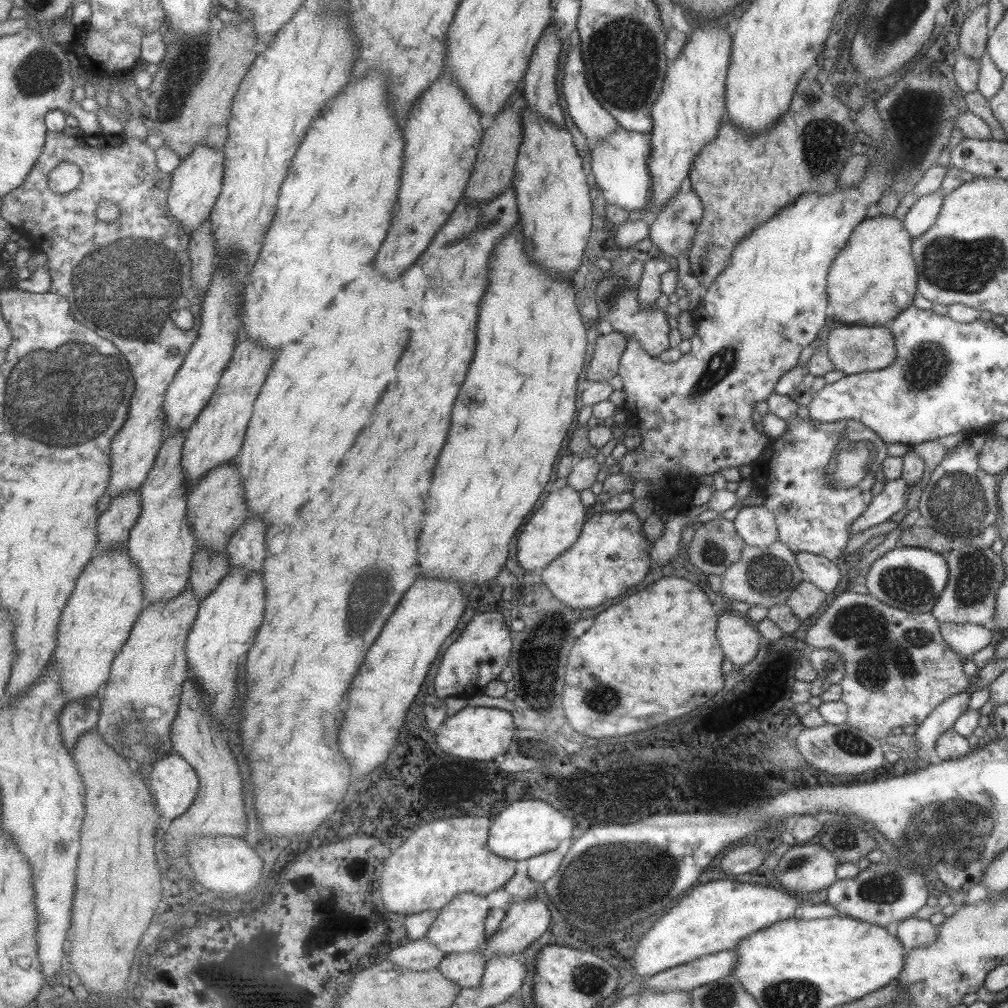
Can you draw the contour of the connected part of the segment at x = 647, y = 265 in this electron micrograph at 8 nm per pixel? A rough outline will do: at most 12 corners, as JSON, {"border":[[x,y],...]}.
{"border":[[655,258],[643,263],[636,286],[642,308],[661,296],[660,276],[674,267],[670,259]]}

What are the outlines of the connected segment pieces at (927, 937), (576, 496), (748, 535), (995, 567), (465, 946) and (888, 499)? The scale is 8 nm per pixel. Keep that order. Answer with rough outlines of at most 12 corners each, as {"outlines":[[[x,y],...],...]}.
{"outlines":[[[915,916],[899,922],[895,939],[905,952],[931,946],[936,926]],[[573,486],[553,491],[521,528],[517,560],[547,569],[594,509]],[[742,506],[732,523],[749,546],[778,541],[773,513]],[[972,544],[944,555],[948,580],[931,609],[939,624],[991,631],[1001,556]],[[465,892],[438,912],[426,938],[443,953],[487,942],[491,905]],[[903,477],[884,482],[850,524],[850,534],[904,510],[909,488]]]}

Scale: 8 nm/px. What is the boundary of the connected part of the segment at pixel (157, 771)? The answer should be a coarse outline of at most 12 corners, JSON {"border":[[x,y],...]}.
{"border":[[175,751],[153,764],[150,786],[160,813],[175,820],[201,783]]}

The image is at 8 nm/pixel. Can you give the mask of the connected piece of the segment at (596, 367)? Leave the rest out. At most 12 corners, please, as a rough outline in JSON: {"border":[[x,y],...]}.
{"border":[[611,331],[594,344],[587,379],[618,374],[627,338]]}

